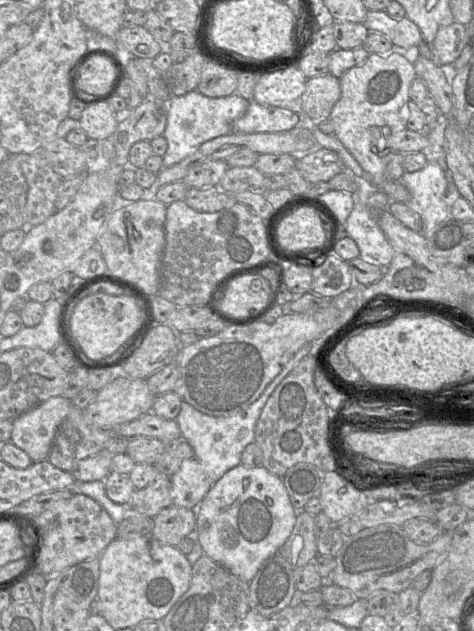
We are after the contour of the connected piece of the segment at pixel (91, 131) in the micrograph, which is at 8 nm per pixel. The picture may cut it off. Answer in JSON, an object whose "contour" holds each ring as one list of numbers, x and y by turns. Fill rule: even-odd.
{"contour":[[108,102,93,104,84,109,78,127,88,138,99,141,111,139,117,129,120,116]]}

